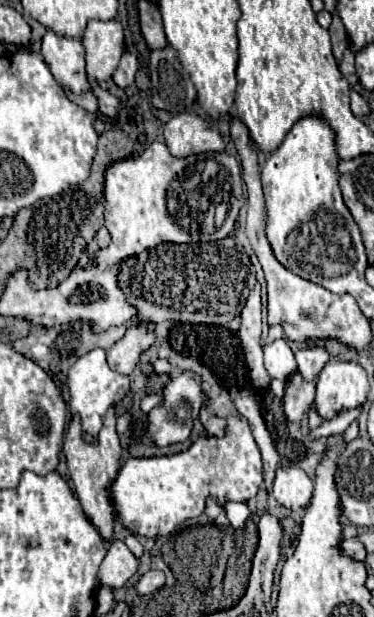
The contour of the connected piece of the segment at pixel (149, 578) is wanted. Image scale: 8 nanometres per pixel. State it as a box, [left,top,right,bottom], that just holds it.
[135,571,165,595]

